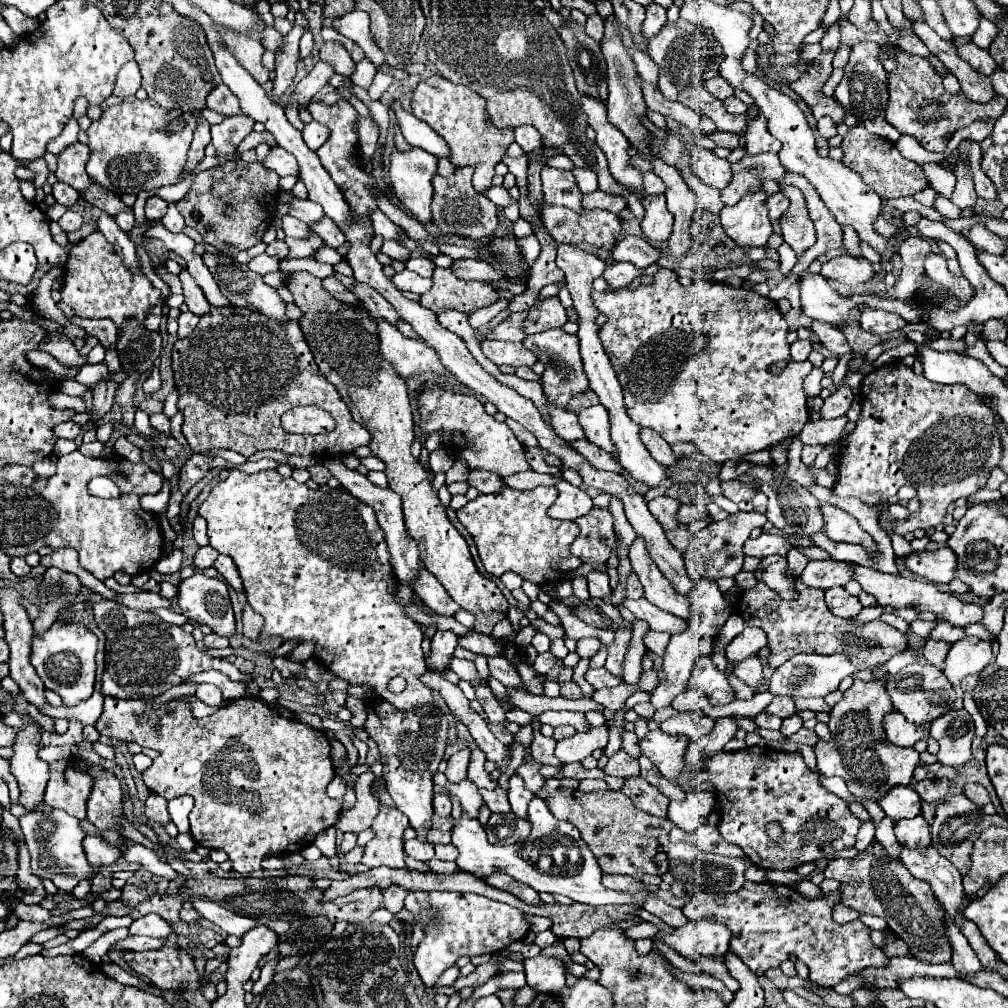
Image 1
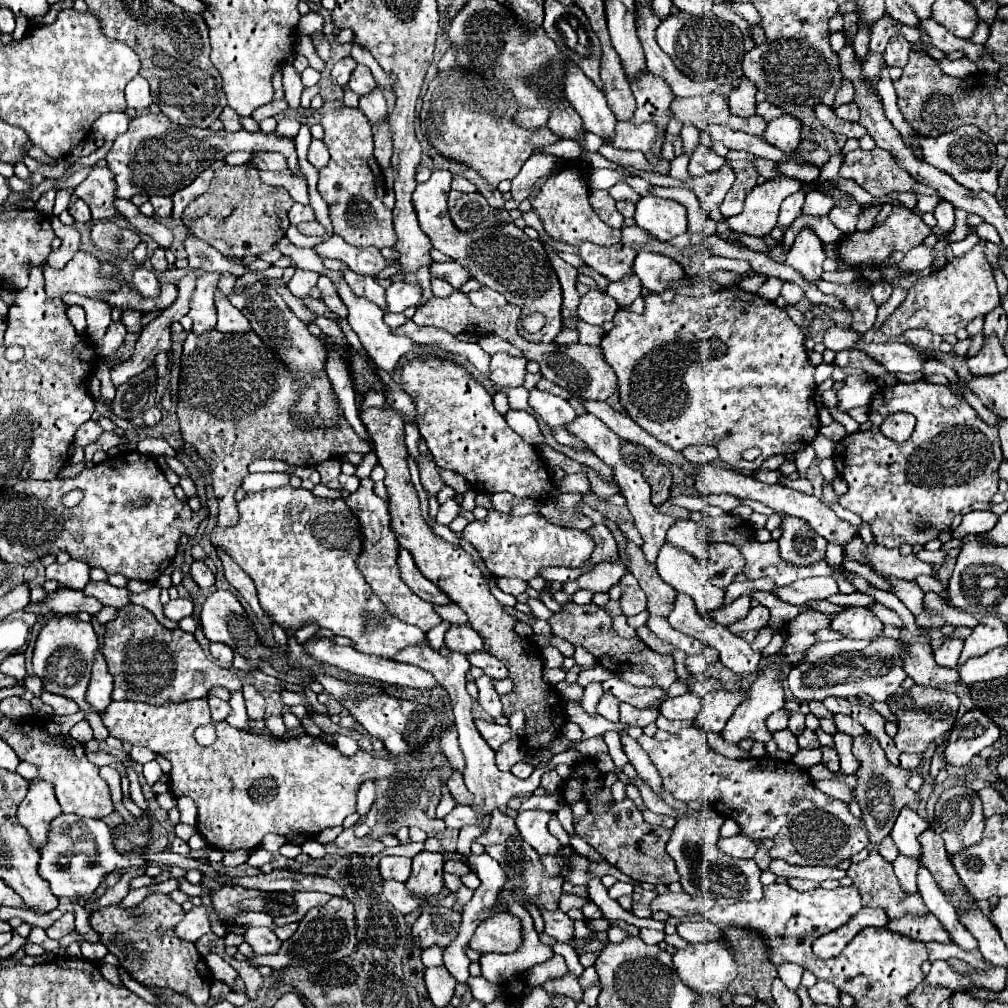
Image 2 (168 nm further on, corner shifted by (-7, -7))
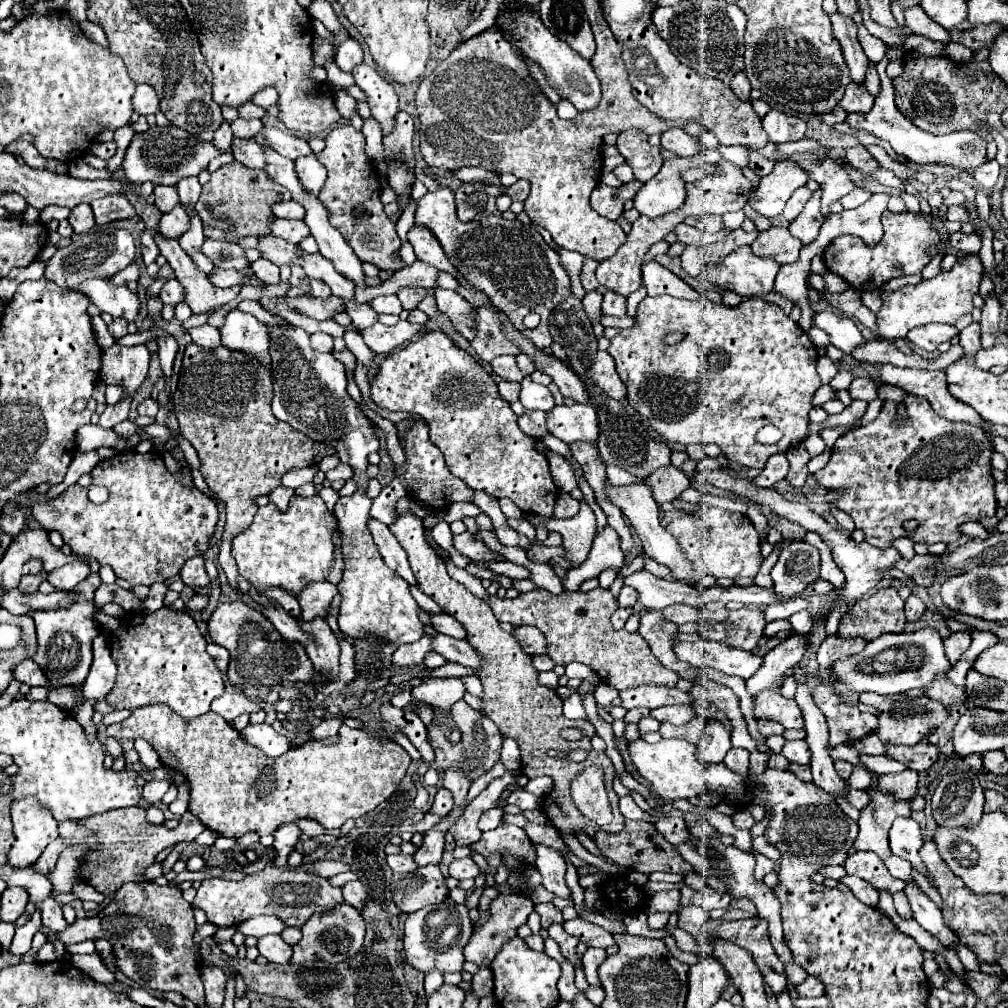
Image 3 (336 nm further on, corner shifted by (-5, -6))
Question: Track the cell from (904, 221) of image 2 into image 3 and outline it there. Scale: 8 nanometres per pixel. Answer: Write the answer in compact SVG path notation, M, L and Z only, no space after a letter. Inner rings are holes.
M884 211L882 227L884 227L884 237L874 249L868 249L862 243L862 239L856 239L854 235L836 237L824 251L824 263L828 271L842 277L856 291L874 291L894 277L920 273L924 265L928 265L932 259L928 257L928 249L940 245L938 231L932 225L928 225L922 215L914 215L910 211L904 213ZM894 263L902 263L902 269L896 269Z

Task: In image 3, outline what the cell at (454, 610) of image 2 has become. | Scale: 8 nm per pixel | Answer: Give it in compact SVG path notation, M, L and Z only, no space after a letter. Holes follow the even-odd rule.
M410 586L409 590L419 607L424 609L426 613L438 613L438 611L440 611L440 609L438 609L438 605L436 605L428 595L422 593L417 586Z

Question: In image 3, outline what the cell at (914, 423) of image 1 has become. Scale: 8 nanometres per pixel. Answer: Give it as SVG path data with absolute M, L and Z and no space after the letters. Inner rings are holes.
M908 395L904 407L908 419L900 427L892 425L898 405L887 400L883 402L882 411L872 423L840 435L832 447L828 465L814 473L814 477L828 491L842 491L836 507L854 519L856 529L864 531L864 539L874 547L888 547L898 537L908 537L916 543L956 543L962 537L962 523L996 515L998 503L994 497L994 479L990 473L990 455L994 449L980 427L952 423L940 417L926 399ZM908 519L918 521L914 531L904 529L904 521Z

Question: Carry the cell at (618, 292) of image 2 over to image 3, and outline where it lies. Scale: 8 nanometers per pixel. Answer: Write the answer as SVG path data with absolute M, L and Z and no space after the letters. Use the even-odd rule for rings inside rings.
M608 291L604 295L602 313L604 315L612 315L612 317L624 317L626 315L626 297L616 295L614 291Z

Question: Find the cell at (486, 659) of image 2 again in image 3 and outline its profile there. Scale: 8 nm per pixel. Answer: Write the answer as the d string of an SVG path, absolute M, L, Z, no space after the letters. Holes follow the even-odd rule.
M442 633L432 637L432 651L440 653L446 661L460 663L460 665L474 667L474 669L482 667L482 663L484 663L466 641L460 641L450 635L442 635Z

